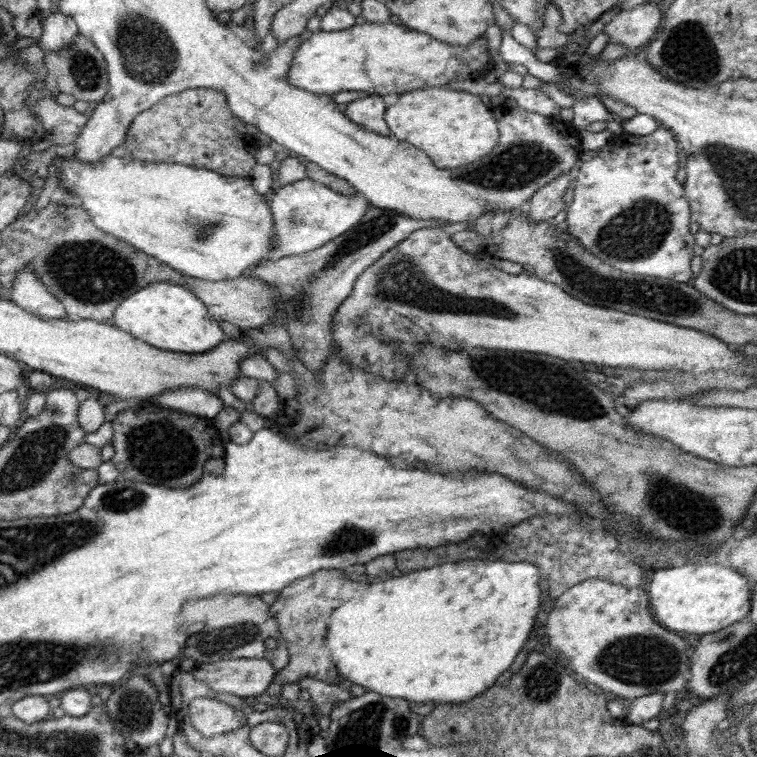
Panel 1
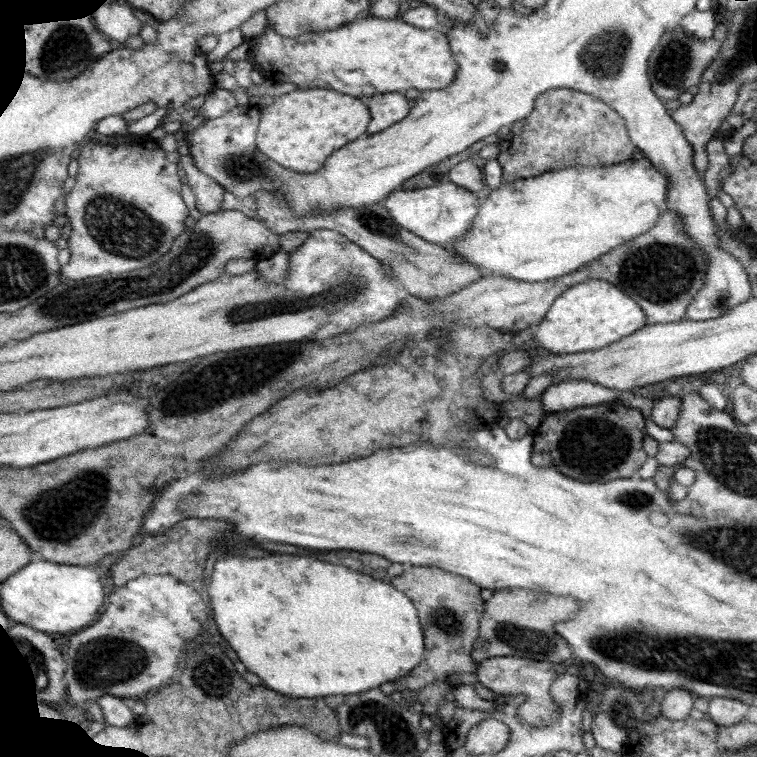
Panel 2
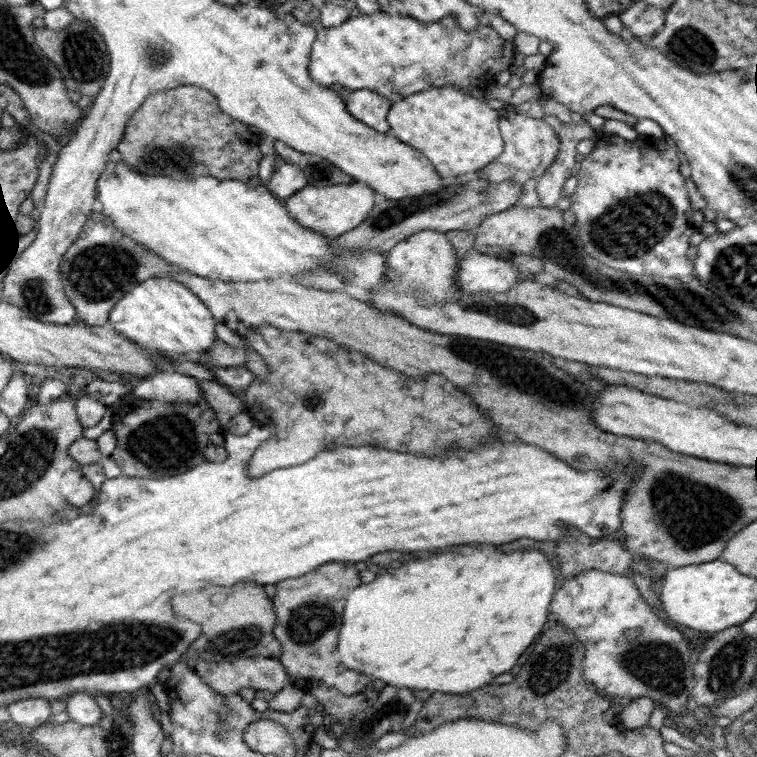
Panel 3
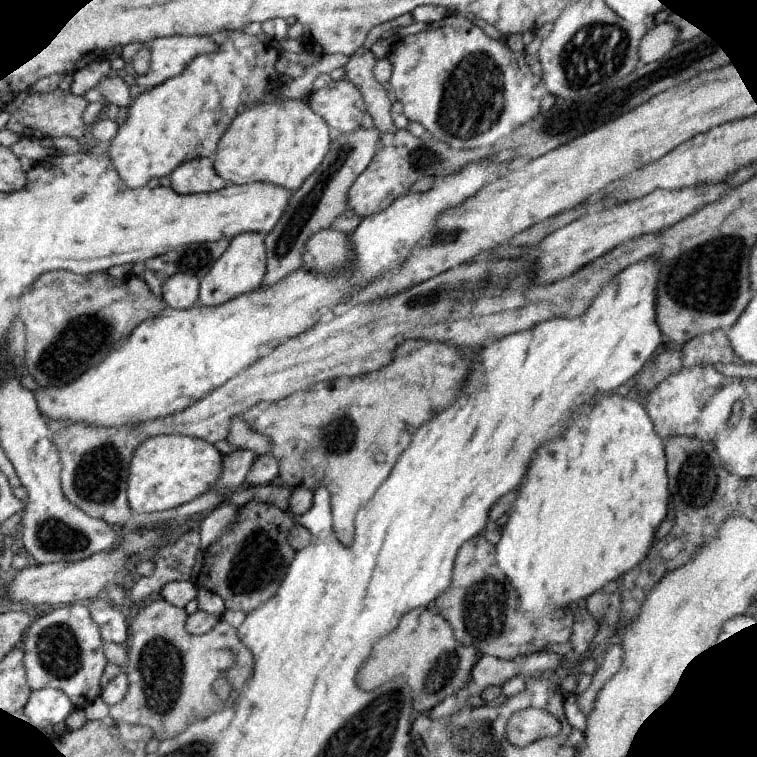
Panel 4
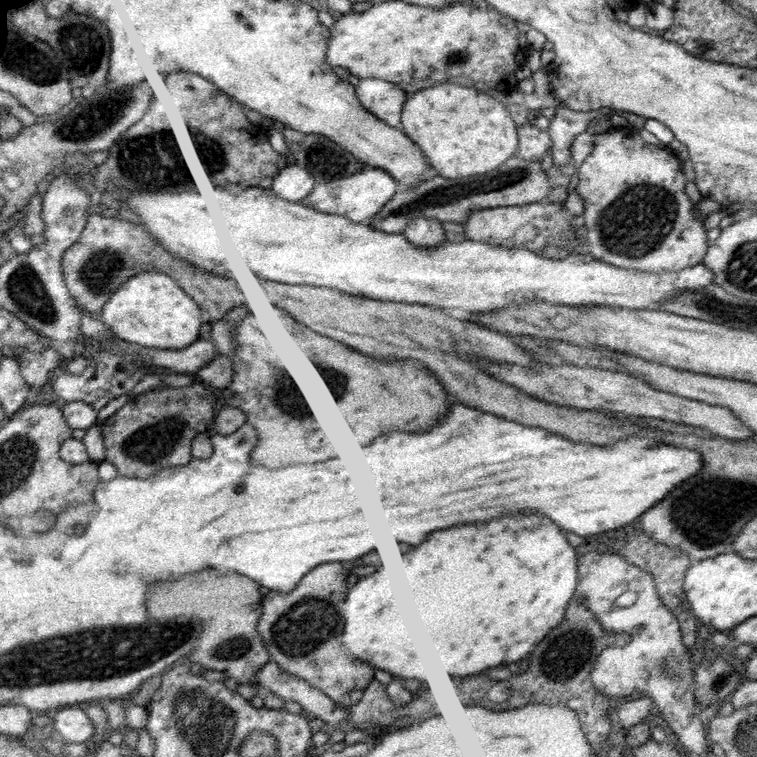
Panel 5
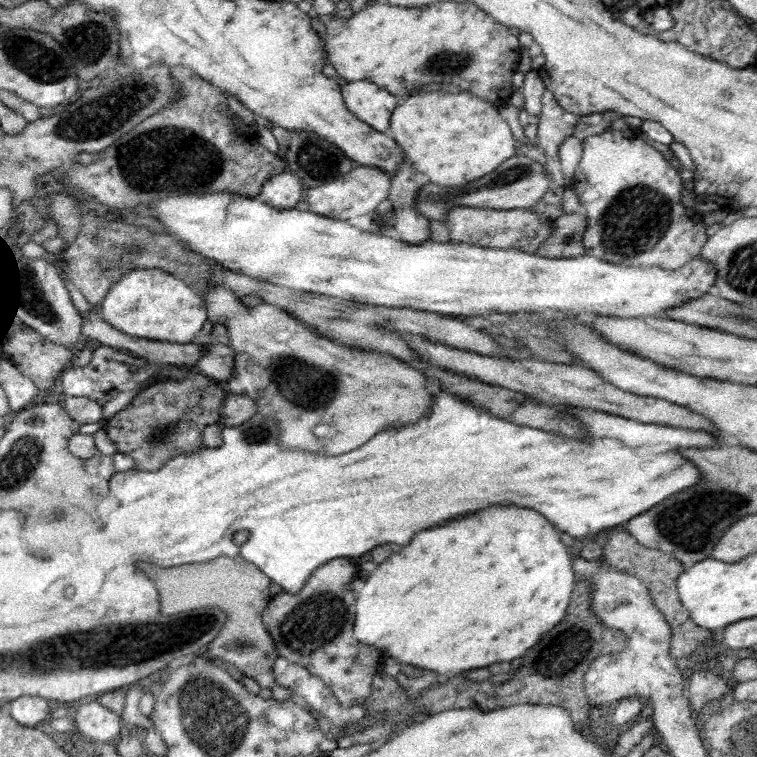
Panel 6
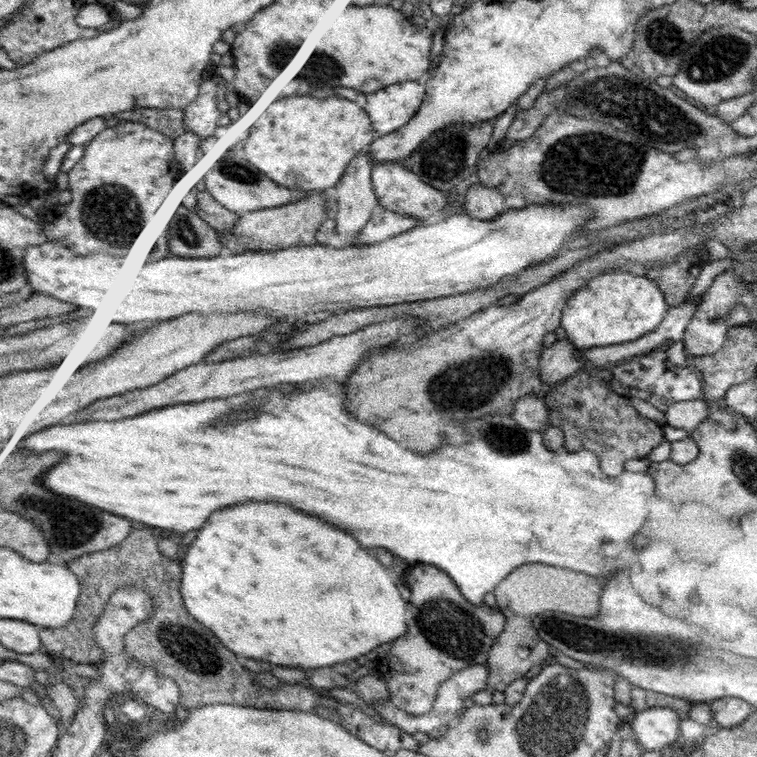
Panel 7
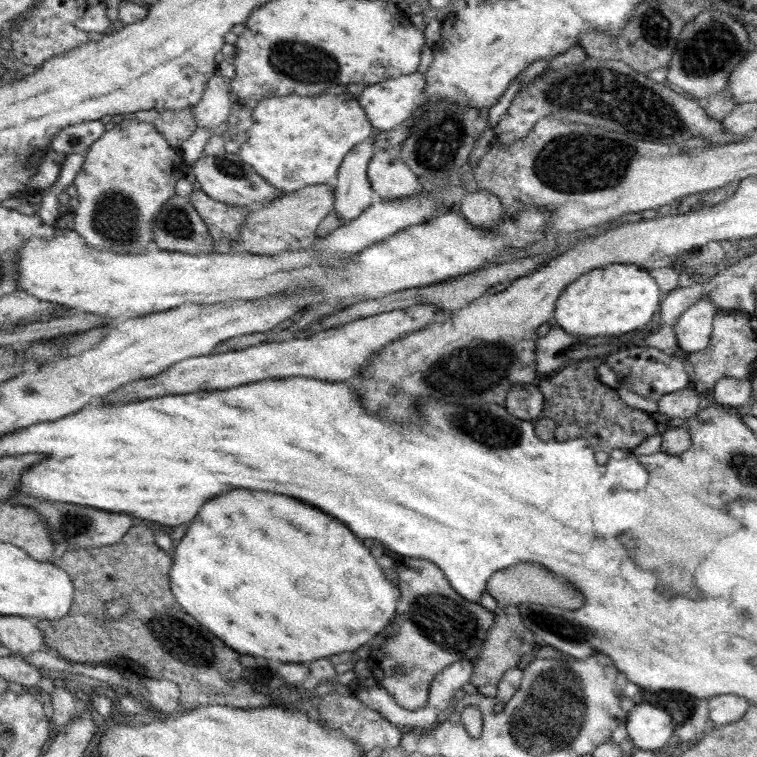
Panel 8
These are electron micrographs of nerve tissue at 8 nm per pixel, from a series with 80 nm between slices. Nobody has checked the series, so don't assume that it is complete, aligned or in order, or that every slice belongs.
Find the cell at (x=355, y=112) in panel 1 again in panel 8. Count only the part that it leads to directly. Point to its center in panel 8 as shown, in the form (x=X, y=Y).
(x=387, y=103)

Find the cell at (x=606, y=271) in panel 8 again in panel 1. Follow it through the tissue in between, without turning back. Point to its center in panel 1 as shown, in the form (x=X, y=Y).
(x=163, y=315)

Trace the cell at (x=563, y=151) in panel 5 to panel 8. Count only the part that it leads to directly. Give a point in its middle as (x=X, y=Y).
(x=213, y=111)

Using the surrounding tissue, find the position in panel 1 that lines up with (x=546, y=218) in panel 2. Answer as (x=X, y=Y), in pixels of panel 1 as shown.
(x=210, y=218)

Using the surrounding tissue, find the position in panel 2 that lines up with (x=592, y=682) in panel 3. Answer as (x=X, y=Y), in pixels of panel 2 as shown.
(x=164, y=682)

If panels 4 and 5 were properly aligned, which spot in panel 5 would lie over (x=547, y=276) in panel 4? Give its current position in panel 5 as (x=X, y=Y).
(x=583, y=405)

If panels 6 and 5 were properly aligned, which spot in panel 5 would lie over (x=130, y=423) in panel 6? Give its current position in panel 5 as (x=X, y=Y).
(x=121, y=427)

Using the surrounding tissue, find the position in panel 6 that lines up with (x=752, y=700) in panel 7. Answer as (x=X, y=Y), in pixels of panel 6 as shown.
(x=7, y=698)

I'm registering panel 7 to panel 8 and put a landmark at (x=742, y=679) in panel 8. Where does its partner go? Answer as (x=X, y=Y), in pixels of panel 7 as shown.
(x=745, y=681)

